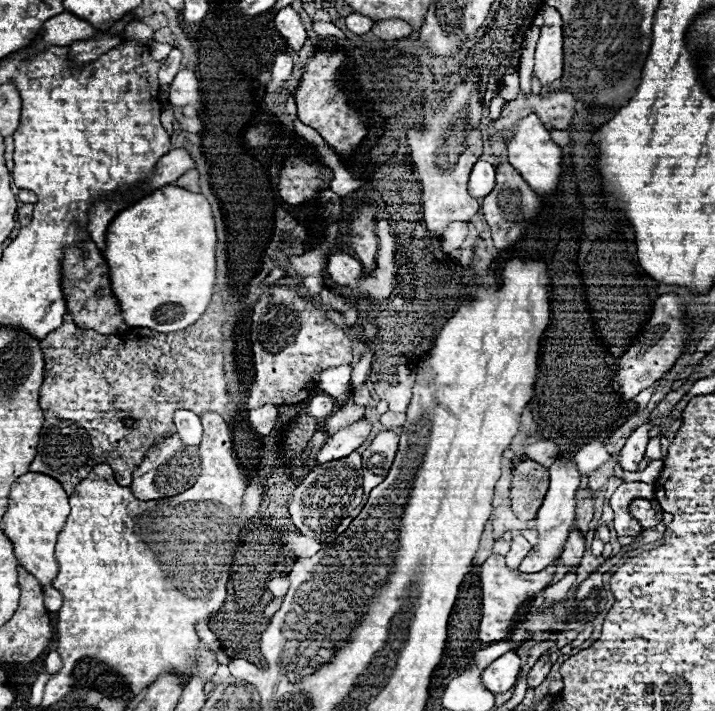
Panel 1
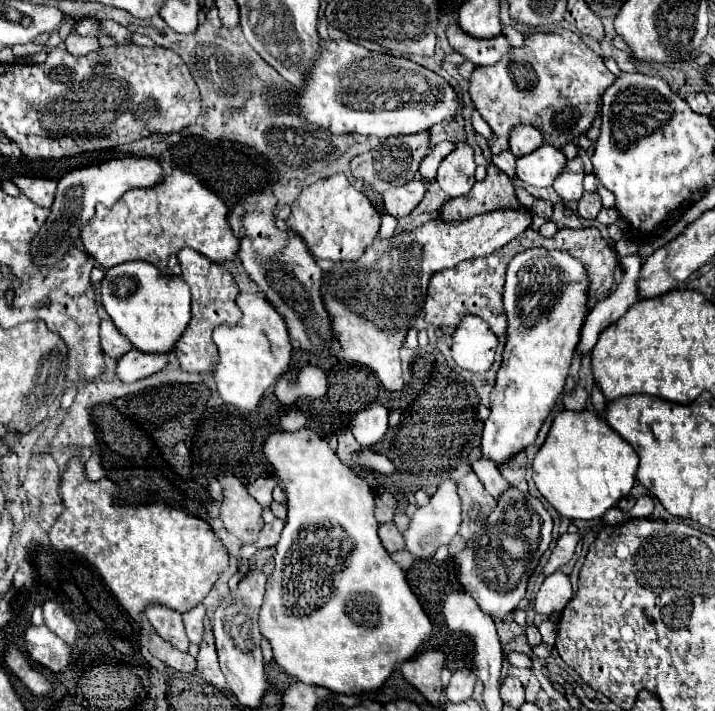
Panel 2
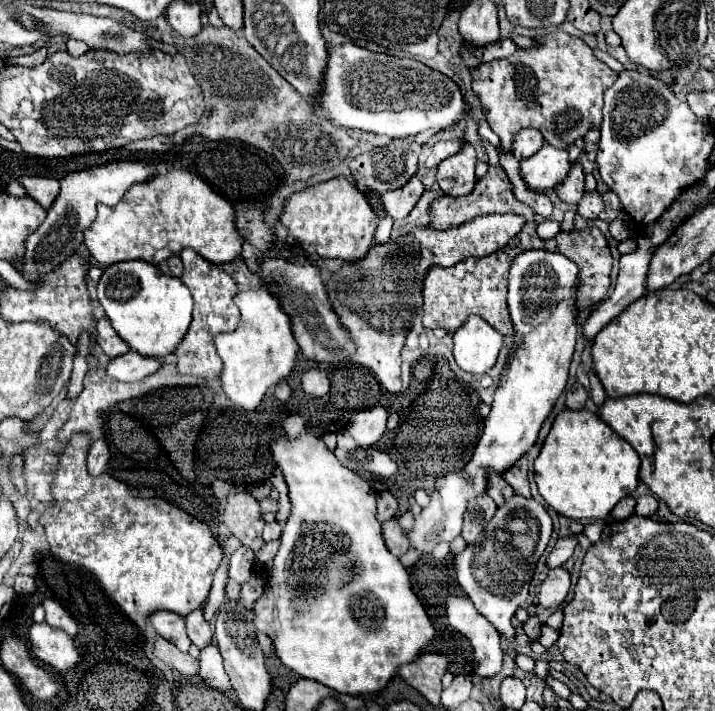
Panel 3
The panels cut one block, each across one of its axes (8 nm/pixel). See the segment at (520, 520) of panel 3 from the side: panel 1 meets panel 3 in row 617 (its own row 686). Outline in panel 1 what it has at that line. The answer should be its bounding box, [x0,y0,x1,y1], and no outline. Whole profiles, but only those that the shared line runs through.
[482,652,520,694]

